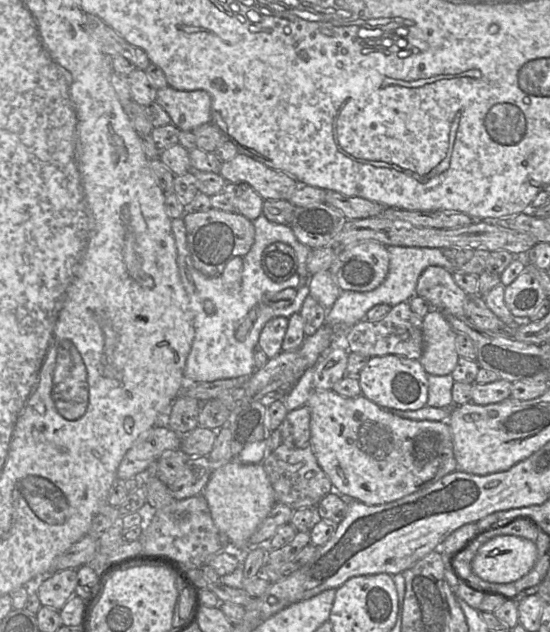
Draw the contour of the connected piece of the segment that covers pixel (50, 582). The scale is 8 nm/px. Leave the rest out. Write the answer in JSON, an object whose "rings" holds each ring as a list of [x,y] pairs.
{"rings":[[[65,569],[48,574],[38,588],[41,605],[61,610],[74,595],[76,584],[77,569]]]}

